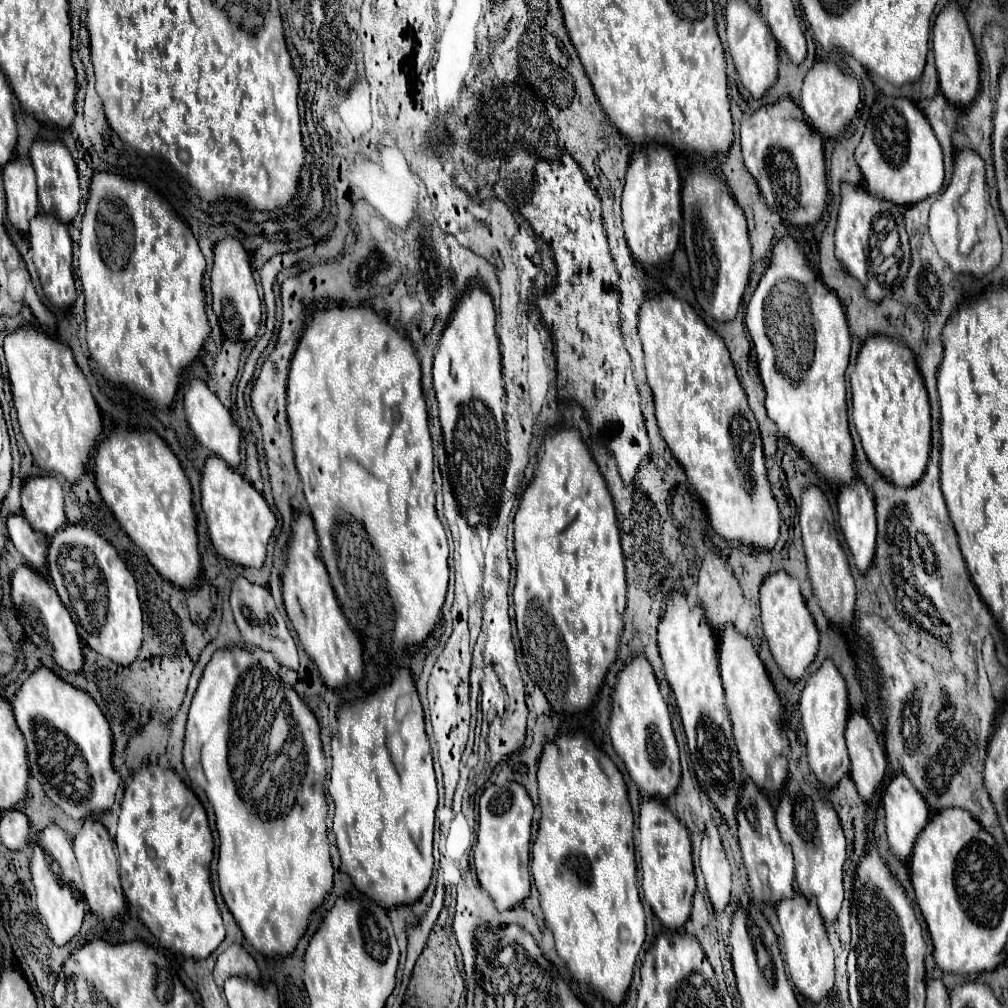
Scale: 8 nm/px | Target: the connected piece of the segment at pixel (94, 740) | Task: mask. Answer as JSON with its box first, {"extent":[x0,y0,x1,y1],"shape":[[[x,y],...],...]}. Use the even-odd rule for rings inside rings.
{"extent":[12,669,120,819],"shape":[[[40,669],[22,683],[12,711],[28,743],[30,773],[42,783],[46,797],[70,819],[110,811],[120,777],[112,767],[114,735],[96,701],[50,669]],[[78,771],[80,777],[74,777]],[[76,779],[86,783],[86,793],[72,793]]]}

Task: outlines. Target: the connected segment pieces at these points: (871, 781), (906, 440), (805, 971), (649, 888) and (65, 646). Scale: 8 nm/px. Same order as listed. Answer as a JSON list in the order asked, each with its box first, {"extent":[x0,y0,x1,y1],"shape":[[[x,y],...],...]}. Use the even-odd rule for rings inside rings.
[{"extent":[846,713,886,803],"shape":[[[852,713],[846,725],[846,745],[850,753],[850,779],[854,781],[858,795],[866,801],[872,803],[876,799],[876,791],[880,789],[880,783],[884,781],[886,775],[886,755],[882,745],[878,745],[878,737],[874,729],[870,729],[870,721],[862,713]]]},{"extent":[852,335,930,487],"shape":[[[872,335],[860,349],[852,383],[852,419],[872,467],[898,487],[912,487],[930,455],[930,403],[912,351],[898,339]]]},{"extent":[776,893,834,1003],"shape":[[[796,893],[792,899],[780,901],[776,905],[776,913],[782,927],[786,965],[790,977],[800,995],[804,995],[814,1003],[820,1003],[834,985],[834,953],[824,929],[824,921],[818,913],[818,907],[810,905],[800,893]]]},{"extent":[638,797,696,931],"shape":[[[646,797],[638,819],[640,833],[640,867],[642,867],[642,891],[658,921],[670,931],[678,931],[690,917],[692,895],[696,891],[692,845],[686,827],[672,815],[664,801]]]},{"extent":[12,565,84,673],"shape":[[[22,565],[14,571],[12,577],[12,601],[18,613],[18,621],[24,625],[26,637],[48,657],[54,659],[54,663],[68,671],[68,673],[80,673],[84,667],[84,655],[82,655],[82,643],[80,635],[76,631],[76,625],[70,617],[70,613],[64,609],[58,593],[50,583],[36,575],[30,567]]]}]

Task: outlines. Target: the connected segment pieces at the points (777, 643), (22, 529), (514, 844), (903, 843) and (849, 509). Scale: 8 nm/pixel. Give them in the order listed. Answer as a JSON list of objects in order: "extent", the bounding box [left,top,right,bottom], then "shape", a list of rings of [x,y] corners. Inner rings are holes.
[{"extent":[760,571,818,683],"shape":[[[776,571],[768,575],[760,587],[760,609],[762,609],[762,627],[764,639],[772,651],[774,661],[782,669],[784,677],[796,683],[814,661],[818,651],[818,629],[814,619],[800,595],[798,581],[784,571]]]},{"extent":[8,515,48,569],"shape":[[[10,515],[8,517],[8,535],[10,535],[14,547],[24,555],[24,559],[34,569],[40,569],[46,565],[48,539],[44,533],[34,531],[22,515]]]},{"extent":[474,783,534,911],"shape":[[[520,783],[512,785],[490,785],[480,795],[480,817],[478,817],[478,833],[474,845],[474,869],[482,889],[488,891],[498,911],[512,909],[520,905],[530,895],[530,831],[532,831],[532,815],[534,803],[528,797],[526,789]]]},{"extent":[882,775,928,863],"shape":[[[896,775],[890,779],[890,785],[886,785],[886,791],[882,795],[882,807],[884,807],[884,825],[886,825],[888,849],[902,863],[908,863],[914,841],[920,835],[920,831],[924,829],[924,825],[928,823],[928,805],[906,777]]]},{"extent":[838,479,876,575],"shape":[[[856,479],[852,485],[846,485],[840,489],[838,495],[838,525],[844,535],[844,541],[852,553],[856,569],[864,575],[874,559],[876,549],[876,515],[874,515],[874,495],[868,491],[868,487]]]}]

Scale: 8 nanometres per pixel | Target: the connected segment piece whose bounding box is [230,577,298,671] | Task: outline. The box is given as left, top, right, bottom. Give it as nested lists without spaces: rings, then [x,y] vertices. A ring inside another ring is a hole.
[[[238,577],[232,585],[232,593],[230,593],[230,607],[238,625],[238,631],[246,643],[246,647],[260,647],[268,653],[272,653],[276,657],[276,661],[286,667],[296,671],[298,669],[298,653],[296,653],[296,643],[284,623],[284,619],[280,617],[274,599],[270,595],[270,591],[262,585],[254,585],[244,577]],[[274,619],[274,623],[270,623]]]

